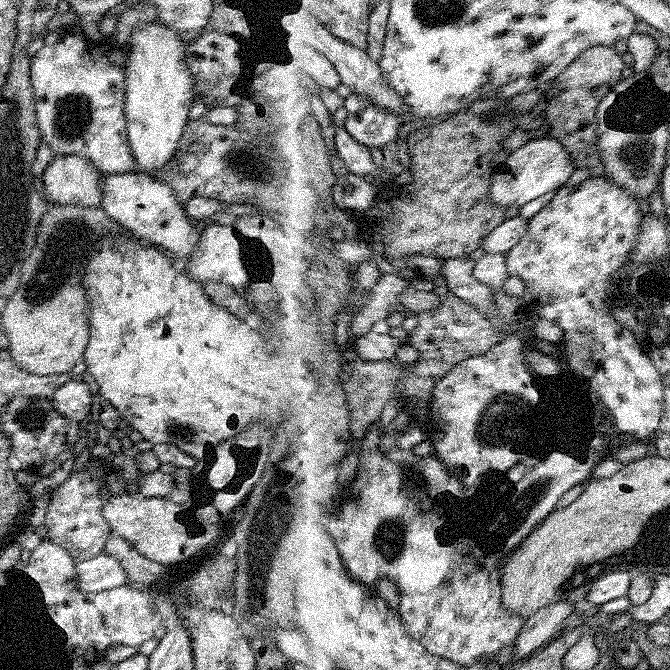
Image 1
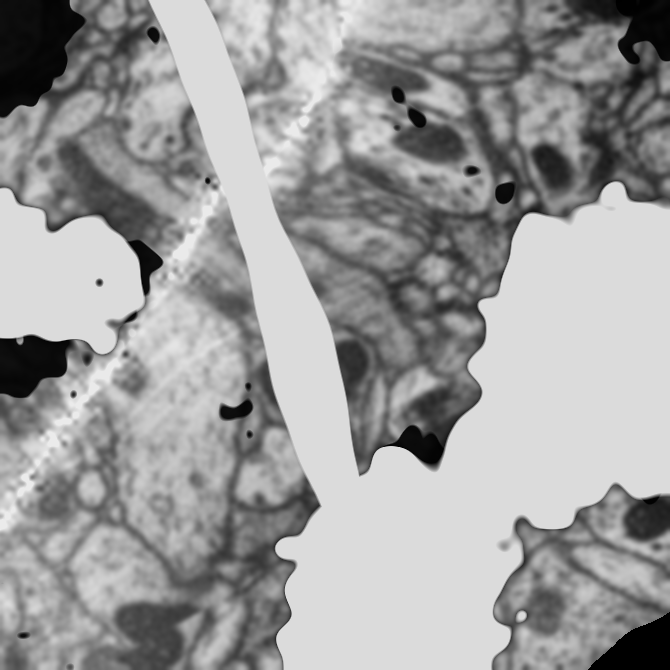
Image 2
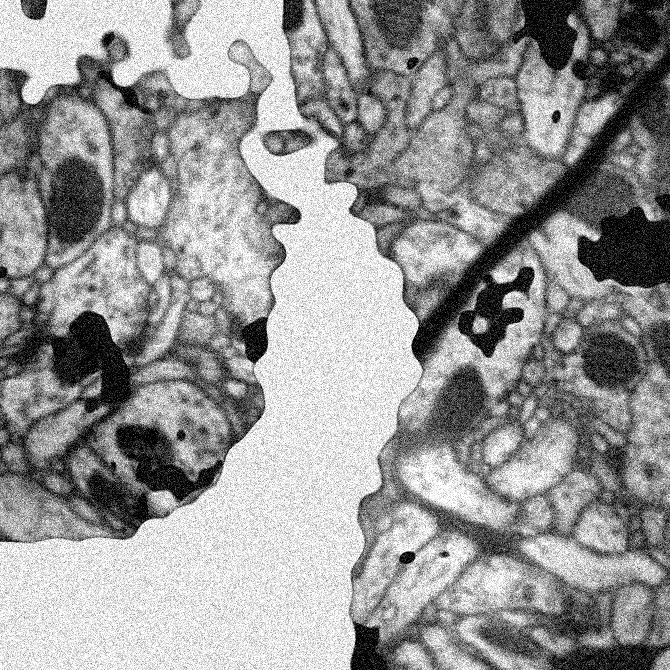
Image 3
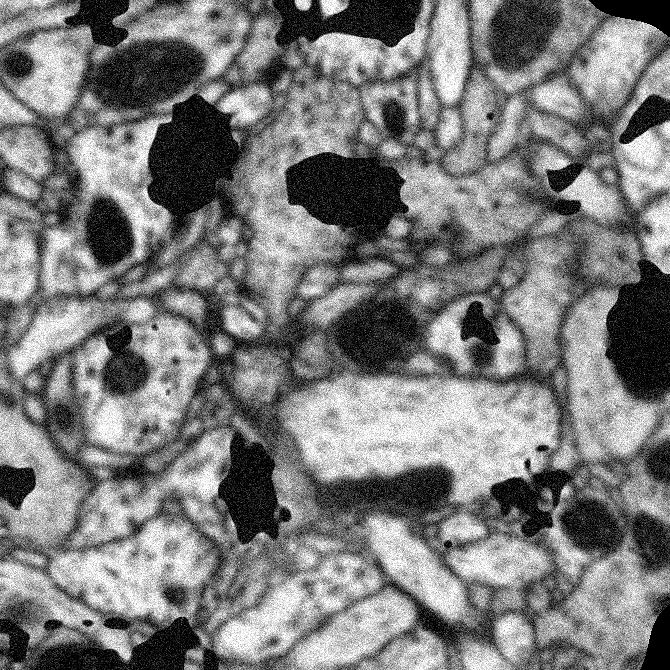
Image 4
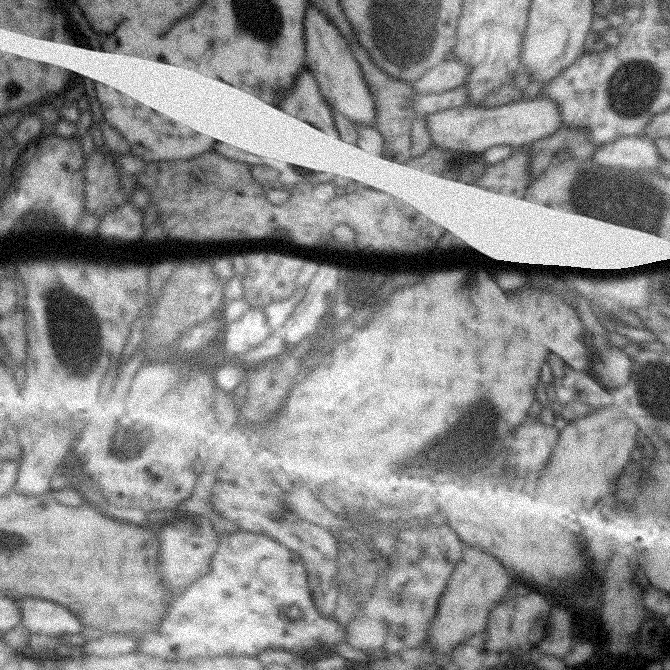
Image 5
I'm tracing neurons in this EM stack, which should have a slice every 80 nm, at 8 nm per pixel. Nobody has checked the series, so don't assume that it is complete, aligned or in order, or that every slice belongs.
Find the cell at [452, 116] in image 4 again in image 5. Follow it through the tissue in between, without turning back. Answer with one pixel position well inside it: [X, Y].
[370, 143]

